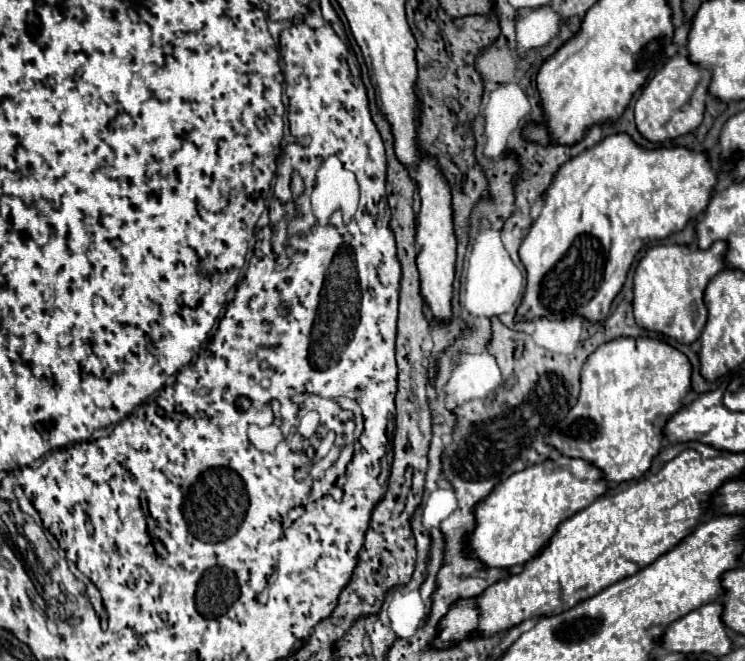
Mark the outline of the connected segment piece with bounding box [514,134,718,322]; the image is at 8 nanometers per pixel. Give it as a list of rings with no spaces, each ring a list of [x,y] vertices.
[[[628,134],[606,136],[594,148],[568,160],[554,174],[542,212],[520,244],[518,254],[526,268],[526,292],[514,320],[532,320],[538,316],[550,320],[572,316],[582,316],[588,322],[604,320],[640,248],[680,232],[688,220],[704,212],[716,182],[718,174],[704,152],[686,148],[644,150]]]

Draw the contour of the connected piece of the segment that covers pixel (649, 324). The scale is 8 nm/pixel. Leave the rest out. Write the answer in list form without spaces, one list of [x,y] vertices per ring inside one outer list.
[[[716,242],[708,250],[688,250],[686,246],[654,246],[640,258],[634,270],[634,318],[640,328],[664,334],[680,344],[698,340],[706,324],[706,308],[702,302],[706,284],[724,270],[726,242]]]

